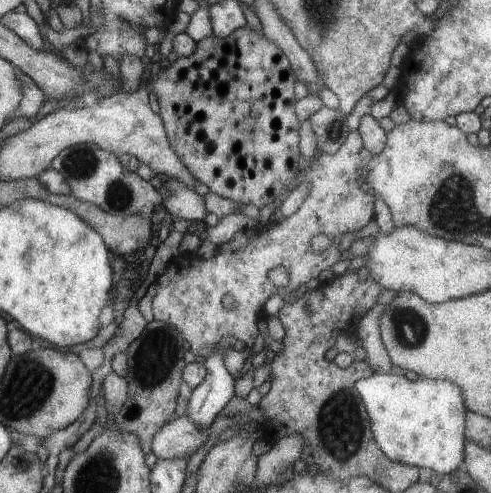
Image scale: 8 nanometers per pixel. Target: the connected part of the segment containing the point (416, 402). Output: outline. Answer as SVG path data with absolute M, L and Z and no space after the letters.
M372 372L367 378L355 381L354 387L363 401L374 441L389 460L417 468L430 468L439 476L453 472L464 460L464 416L467 410L458 386L451 381L425 377L410 381L391 372Z

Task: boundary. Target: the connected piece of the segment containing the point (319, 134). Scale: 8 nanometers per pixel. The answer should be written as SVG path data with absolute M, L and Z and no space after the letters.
M321 106L314 114L308 116L317 139L317 148L322 153L331 154L345 140L348 133L346 117L338 109L331 110L325 106Z

